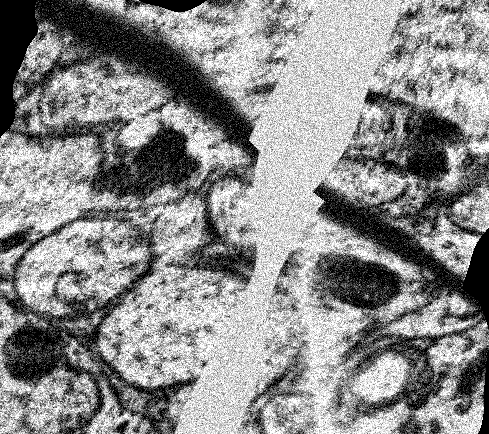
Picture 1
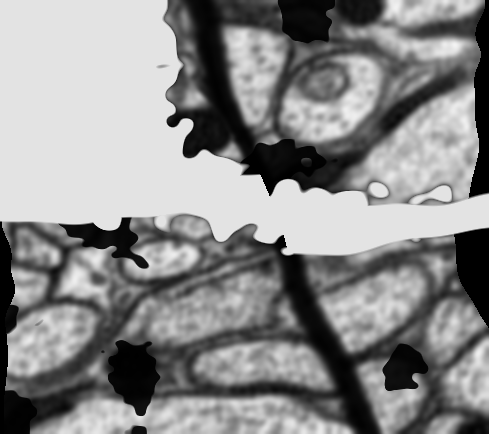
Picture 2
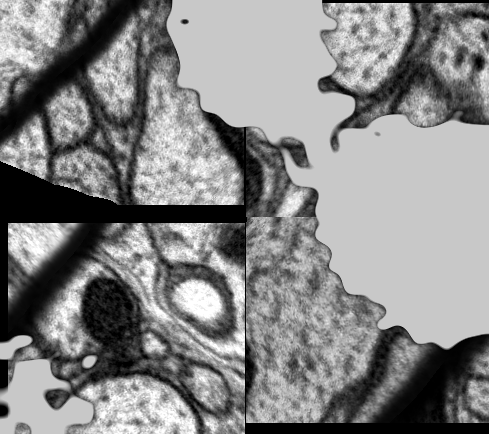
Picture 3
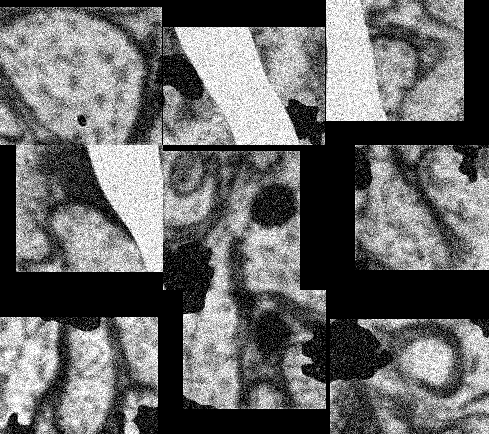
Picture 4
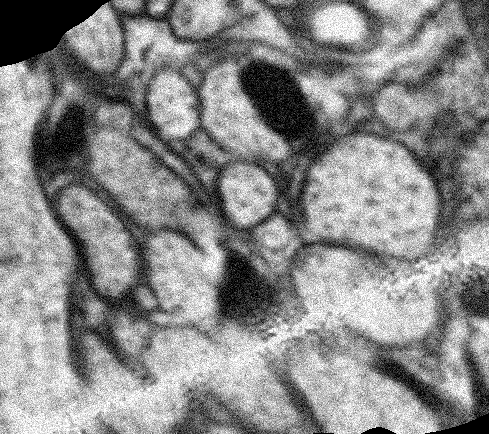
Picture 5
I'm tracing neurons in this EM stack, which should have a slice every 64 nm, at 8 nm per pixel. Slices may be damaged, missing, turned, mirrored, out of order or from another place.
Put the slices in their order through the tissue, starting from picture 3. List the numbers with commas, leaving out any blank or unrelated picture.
3, 4, 2, 5, 1

